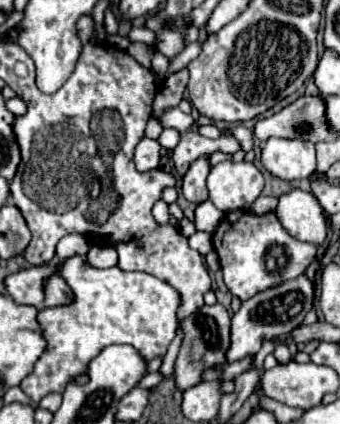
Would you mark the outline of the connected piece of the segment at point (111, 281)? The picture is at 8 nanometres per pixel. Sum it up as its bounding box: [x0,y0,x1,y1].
[20,255,180,403]

